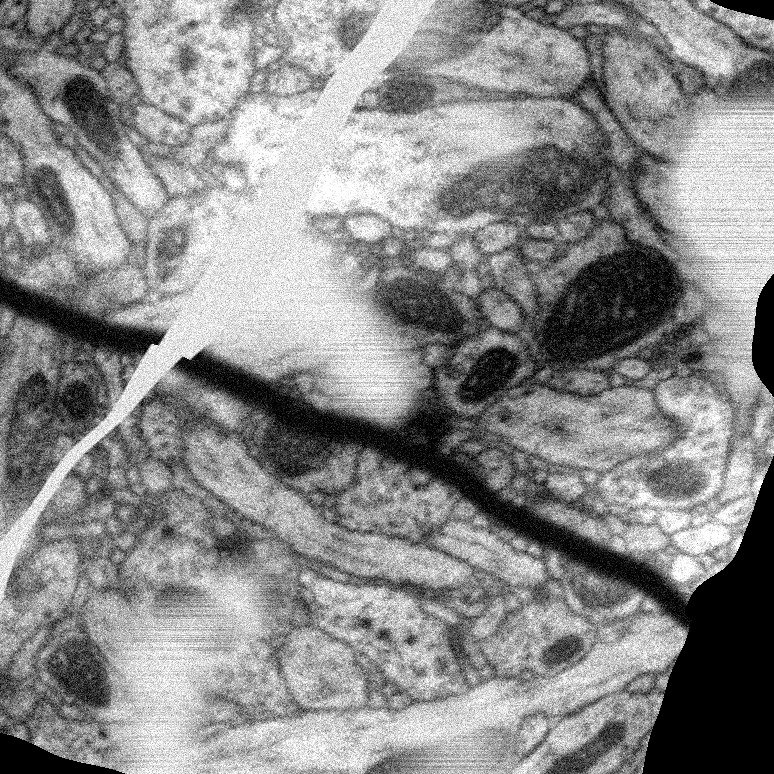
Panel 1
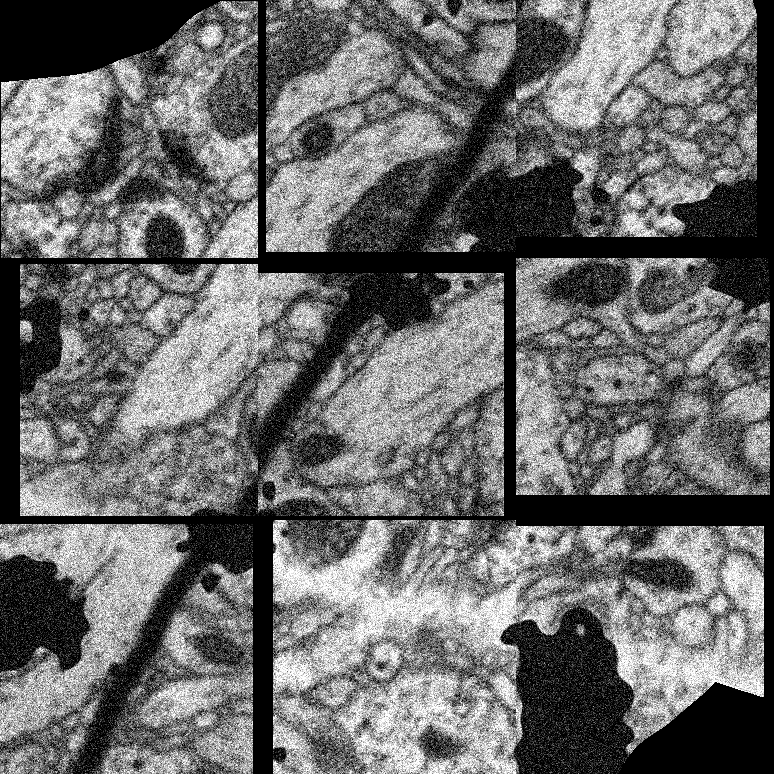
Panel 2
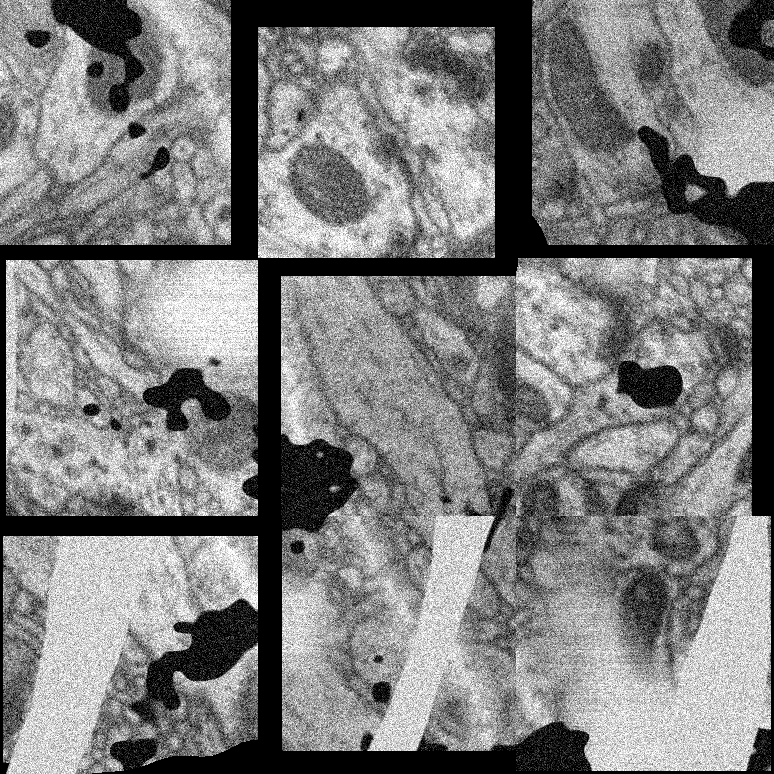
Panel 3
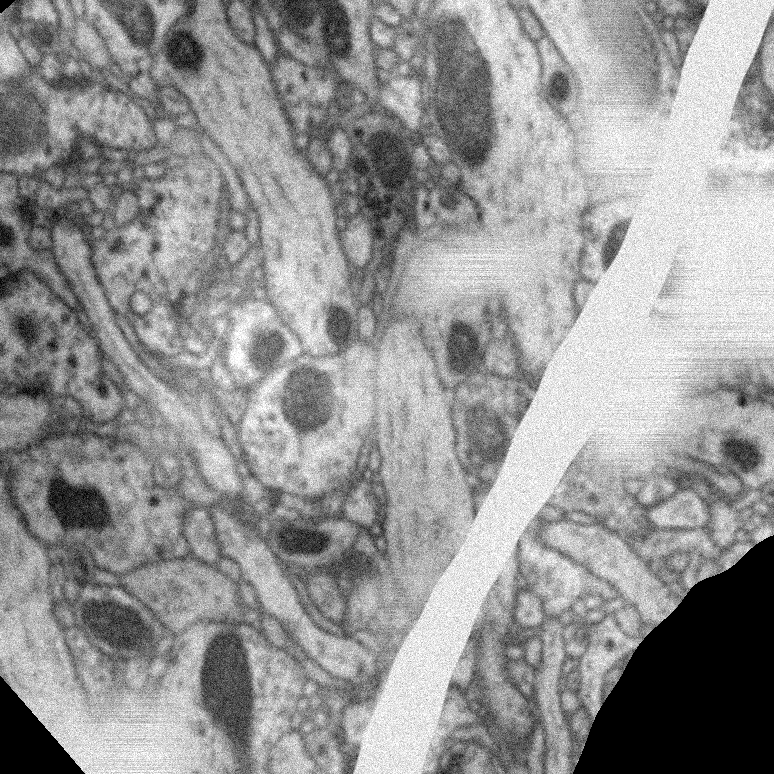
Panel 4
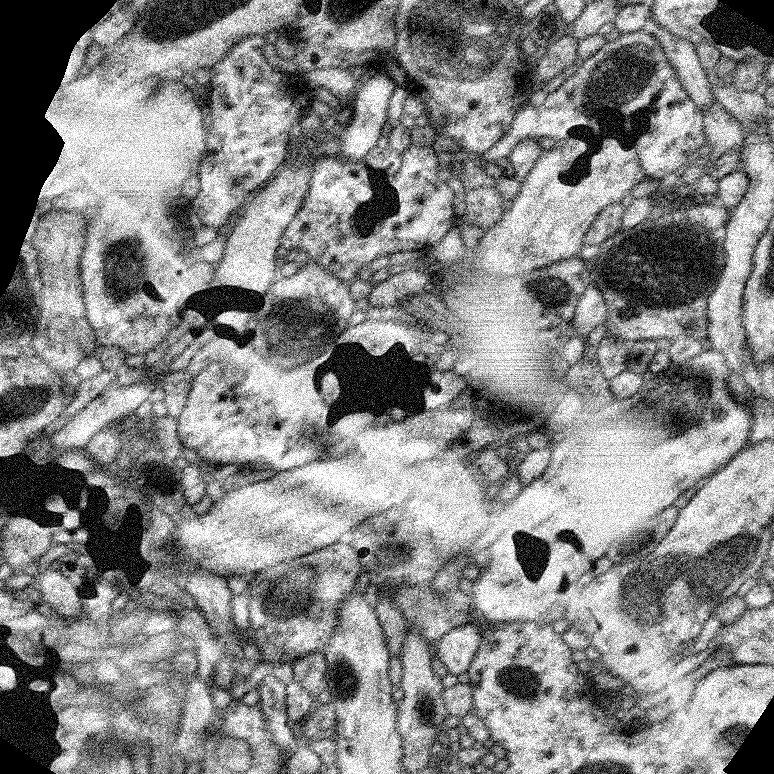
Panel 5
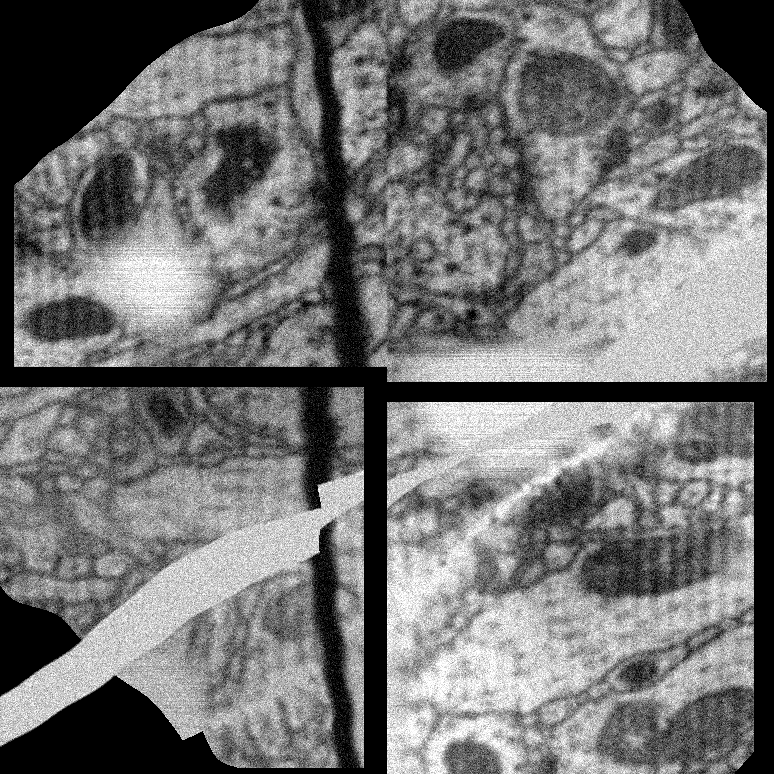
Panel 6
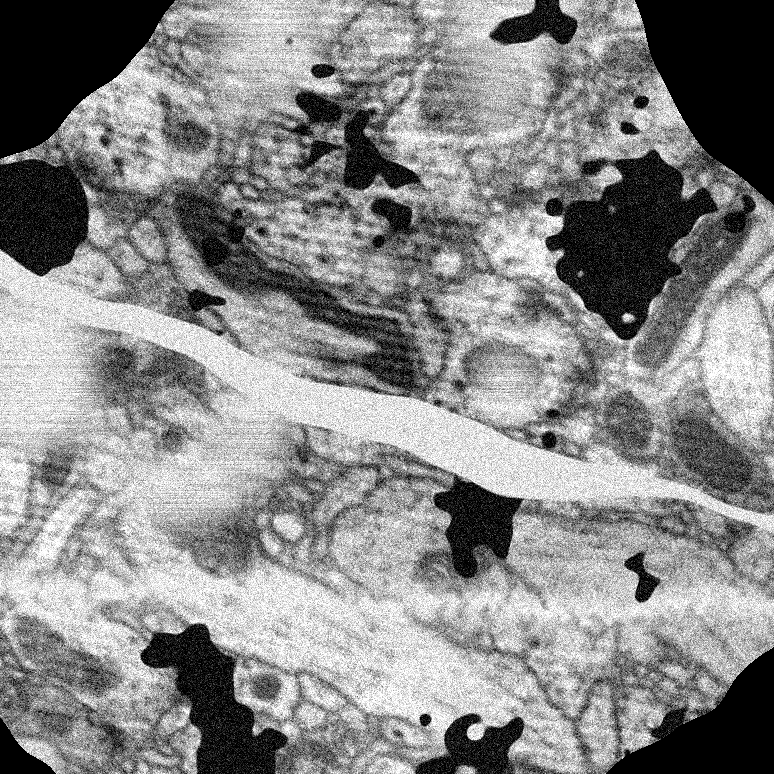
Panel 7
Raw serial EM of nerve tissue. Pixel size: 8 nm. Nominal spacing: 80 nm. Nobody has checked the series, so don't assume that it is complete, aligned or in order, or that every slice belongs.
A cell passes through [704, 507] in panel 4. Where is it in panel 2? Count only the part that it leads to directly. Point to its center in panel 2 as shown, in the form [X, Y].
[35, 437]

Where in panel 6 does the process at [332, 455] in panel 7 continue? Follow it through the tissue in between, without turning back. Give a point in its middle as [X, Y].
[442, 482]

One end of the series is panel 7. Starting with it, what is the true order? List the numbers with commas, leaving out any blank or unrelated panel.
7, 3, 2, 4, 6, 5, 1

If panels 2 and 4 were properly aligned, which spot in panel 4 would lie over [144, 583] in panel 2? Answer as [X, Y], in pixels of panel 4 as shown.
[441, 532]

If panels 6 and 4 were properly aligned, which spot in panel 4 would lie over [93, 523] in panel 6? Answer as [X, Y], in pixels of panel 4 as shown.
[488, 623]

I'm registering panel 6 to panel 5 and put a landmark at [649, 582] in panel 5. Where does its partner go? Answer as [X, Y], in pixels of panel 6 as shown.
[638, 714]

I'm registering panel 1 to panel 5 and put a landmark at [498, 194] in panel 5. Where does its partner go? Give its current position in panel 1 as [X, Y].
[513, 469]

